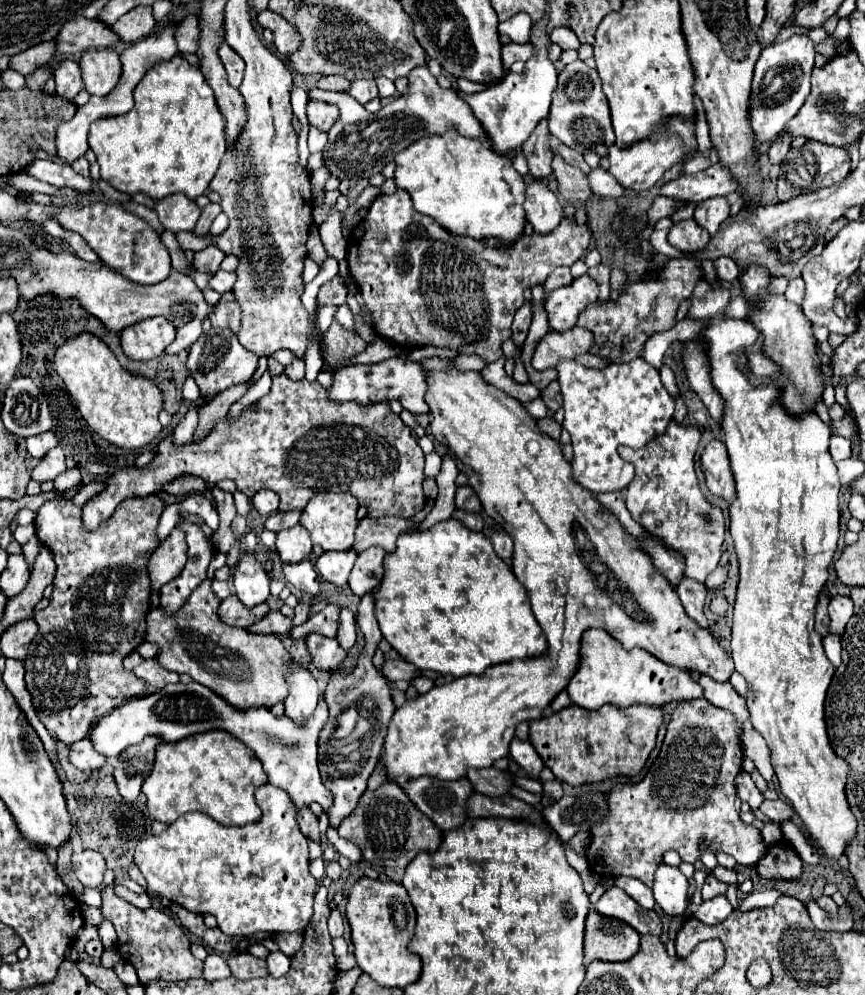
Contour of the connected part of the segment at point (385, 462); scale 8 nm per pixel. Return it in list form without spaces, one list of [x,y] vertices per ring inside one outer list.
[[[287,375],[273,377],[271,391],[257,399],[257,411],[249,411],[249,405],[241,411],[237,419],[223,417],[213,425],[209,435],[201,443],[189,441],[185,445],[173,443],[173,431],[169,431],[157,445],[155,459],[145,467],[123,467],[111,473],[105,479],[103,491],[87,499],[87,503],[81,507],[81,519],[85,531],[97,529],[105,519],[109,519],[115,511],[115,507],[131,497],[147,497],[153,493],[161,493],[161,487],[165,483],[171,483],[173,479],[181,475],[197,475],[205,479],[207,483],[215,485],[223,479],[233,479],[237,483],[237,489],[251,497],[259,489],[271,489],[281,497],[281,511],[303,511],[307,501],[317,493],[317,489],[327,491],[349,491],[359,499],[359,505],[367,509],[367,517],[387,517],[387,515],[401,515],[409,519],[425,505],[423,495],[423,457],[413,431],[401,421],[397,413],[391,411],[389,403],[373,403],[369,407],[361,407],[359,403],[333,403],[329,399],[327,389],[307,379],[291,381]]]

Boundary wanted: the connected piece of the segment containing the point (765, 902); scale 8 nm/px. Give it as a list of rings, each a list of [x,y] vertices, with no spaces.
[[[769,889],[769,891],[753,891],[749,893],[741,905],[737,907],[737,911],[741,913],[747,913],[747,911],[753,911],[753,909],[765,909],[765,907],[773,907],[775,901],[781,897],[781,891],[777,889]]]

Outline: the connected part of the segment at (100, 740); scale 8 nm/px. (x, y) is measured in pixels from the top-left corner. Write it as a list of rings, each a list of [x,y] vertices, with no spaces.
[[[191,681],[187,685],[183,683],[167,685],[157,693],[133,699],[117,707],[117,711],[109,713],[95,725],[91,741],[93,747],[105,757],[117,757],[127,747],[141,743],[147,735],[155,735],[163,743],[175,743],[195,733],[221,729],[235,735],[255,751],[255,755],[263,763],[269,783],[285,789],[297,807],[319,803],[327,811],[329,803],[333,803],[333,793],[321,783],[321,771],[317,759],[317,739],[327,719],[329,719],[329,709],[323,695],[319,697],[315,713],[305,723],[293,723],[293,719],[289,719],[287,715],[281,717],[273,715],[271,709],[265,707],[251,707],[249,711],[235,709],[209,687]]]

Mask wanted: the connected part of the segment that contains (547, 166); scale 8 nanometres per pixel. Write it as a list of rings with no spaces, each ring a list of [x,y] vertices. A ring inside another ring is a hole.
[[[543,119],[535,129],[533,129],[533,135],[523,143],[523,153],[527,157],[527,163],[529,163],[529,173],[535,177],[535,179],[547,179],[551,173],[553,173],[553,167],[551,167],[551,161],[553,161],[553,155],[549,153],[549,145],[547,145],[547,135],[549,135],[549,129],[547,129],[547,119]]]

